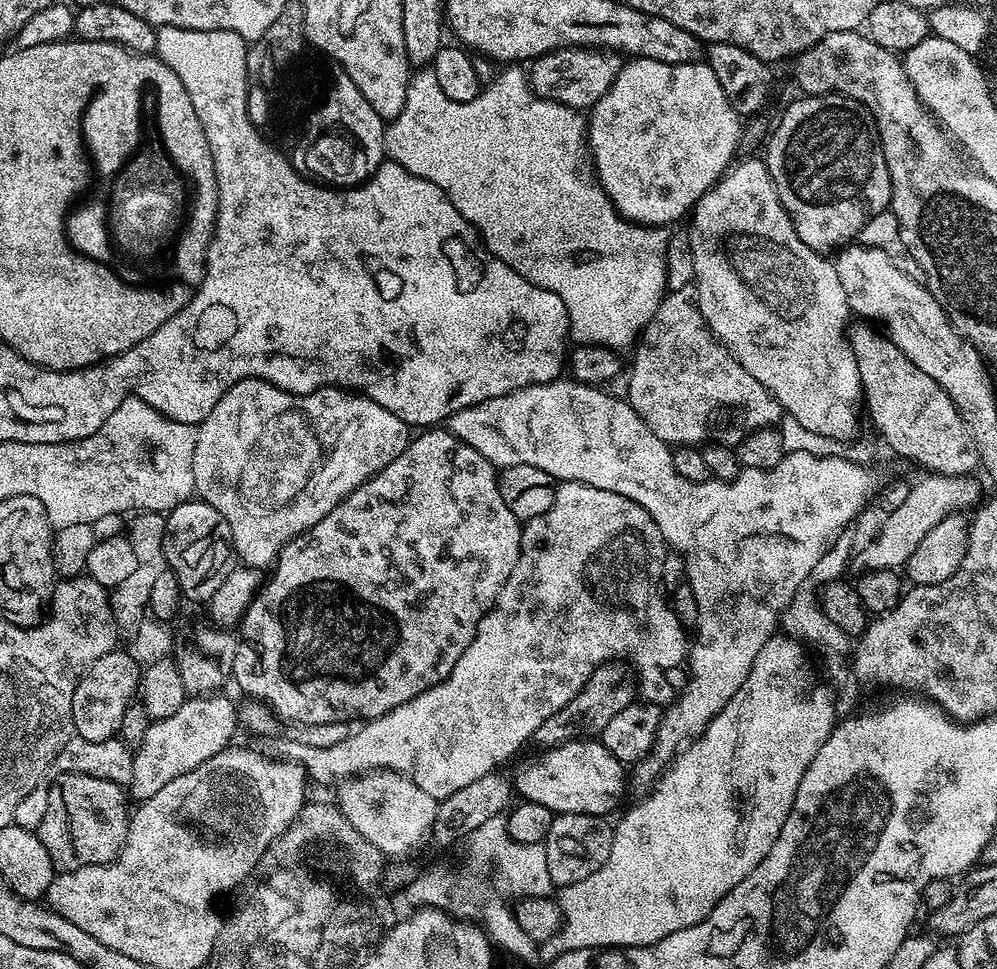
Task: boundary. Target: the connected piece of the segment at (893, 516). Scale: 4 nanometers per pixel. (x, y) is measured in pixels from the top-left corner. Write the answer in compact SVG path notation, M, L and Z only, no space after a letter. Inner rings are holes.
M924 474L920 481L912 484L910 494L902 502L902 506L898 506L898 510L889 512L883 517L884 525L881 526L876 540L870 541L861 552L859 549L855 553L854 564L860 567L858 569L869 572L903 569L908 563L910 554L918 550L918 542L922 542L922 538L926 538L926 534L930 534L930 530L934 530L934 526L938 526L942 518L955 512L967 513L981 503L980 484L976 479L975 475Z

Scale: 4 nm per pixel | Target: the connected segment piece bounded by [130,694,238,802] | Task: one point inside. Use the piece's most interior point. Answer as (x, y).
(203, 726)

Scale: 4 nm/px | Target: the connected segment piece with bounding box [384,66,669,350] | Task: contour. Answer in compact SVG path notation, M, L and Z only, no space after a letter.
M508 66L503 69L504 73L485 87L474 102L454 102L442 94L438 86L438 78L434 78L431 70L420 70L408 81L406 90L406 106L402 114L390 121L384 130L384 150L387 159L393 164L400 164L410 174L418 178L424 178L426 182L432 182L438 186L454 202L458 214L466 218L476 229L483 245L488 251L496 255L497 260L506 262L522 278L526 278L535 288L545 288L553 292L562 300L562 306L566 306L568 315L568 330L571 339L577 345L595 345L603 349L621 350L633 343L639 333L644 331L646 325L652 321L654 314L658 310L661 300L666 295L667 284L667 244L669 233L660 226L645 226L643 224L633 224L631 220L624 219L612 205L612 199L600 189L599 183L591 179L584 180L580 173L580 151L583 153L586 148L586 120L575 108L568 108L564 104L557 103L556 100L543 100L532 91L530 76L527 71L523 72L523 67Z

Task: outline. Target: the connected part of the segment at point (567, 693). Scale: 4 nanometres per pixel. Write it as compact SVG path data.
M565 480L563 482L557 483L556 493L554 494L554 506L550 506L550 510L546 510L546 514L538 514L538 518L530 518L520 529L520 557L518 562L514 562L514 570L510 570L510 578L506 578L506 586L502 586L502 590L498 594L496 599L495 606L486 613L482 618L482 622L478 622L478 630L476 631L476 636L470 642L470 646L466 646L466 650L462 654L462 658L458 658L458 662L454 662L454 670L450 670L450 674L441 684L436 684L430 690L426 690L422 694L418 694L418 698L410 698L410 702L402 702L402 706L394 706L394 710L390 710L386 714L382 714L378 718L374 718L370 721L365 721L362 725L359 725L357 731L356 729L349 735L348 740L344 742L338 742L335 746L326 747L314 747L306 746L305 743L300 743L295 740L293 737L288 736L288 738L282 738L283 736L275 737L269 741L270 748L269 751L275 757L284 757L285 759L297 762L299 765L304 767L307 772L308 778L316 785L318 784L330 784L333 785L339 780L349 779L357 775L363 775L365 772L378 770L378 769L388 769L390 771L401 772L406 776L409 776L412 781L414 781L418 786L422 786L422 790L426 790L426 794L430 794L437 802L444 800L448 795L457 793L458 790L462 789L464 786L468 786L470 782L475 782L478 778L483 776L490 775L491 772L497 771L501 766L499 764L504 764L520 747L523 746L527 740L531 741L535 737L538 726L542 726L542 722L546 722L546 718L550 718L550 714L558 714L558 710L562 710L562 706L566 706L566 702L570 702L570 698L574 698L574 694L578 694L584 689L585 682L588 681L590 676L594 674L594 670L599 668L601 664L605 662L615 661L617 658L620 658L620 655L623 652L636 652L640 648L640 653L636 656L636 672L634 668L634 676L638 681L638 692L641 697L649 704L658 704L661 706L667 706L676 699L678 692L677 689L672 689L672 684L668 681L668 676L664 672L672 672L676 667L683 665L687 661L690 655L690 640L689 637L684 637L684 632L686 632L685 625L681 624L680 619L676 617L676 611L673 610L671 603L667 599L664 600L660 597L660 592L656 589L656 584L658 585L657 577L661 575L663 570L663 558L666 553L666 545L662 534L658 530L658 526L654 522L654 518L650 518L648 511L642 506L638 506L638 502L630 502L630 498L622 498L622 494L614 494L610 490L598 490L594 486L589 484L583 484L582 482L574 482L573 480Z

